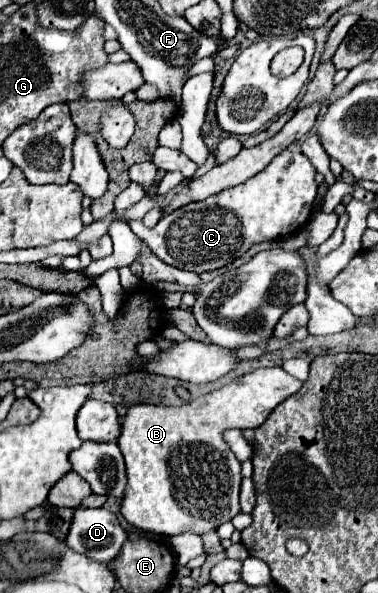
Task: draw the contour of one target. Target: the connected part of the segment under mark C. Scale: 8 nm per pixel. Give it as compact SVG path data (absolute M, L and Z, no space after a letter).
M279 152L259 174L203 202L191 202L163 220L149 234L149 248L167 264L195 274L211 272L241 258L253 244L281 240L309 222L317 196L317 170L303 152Z

